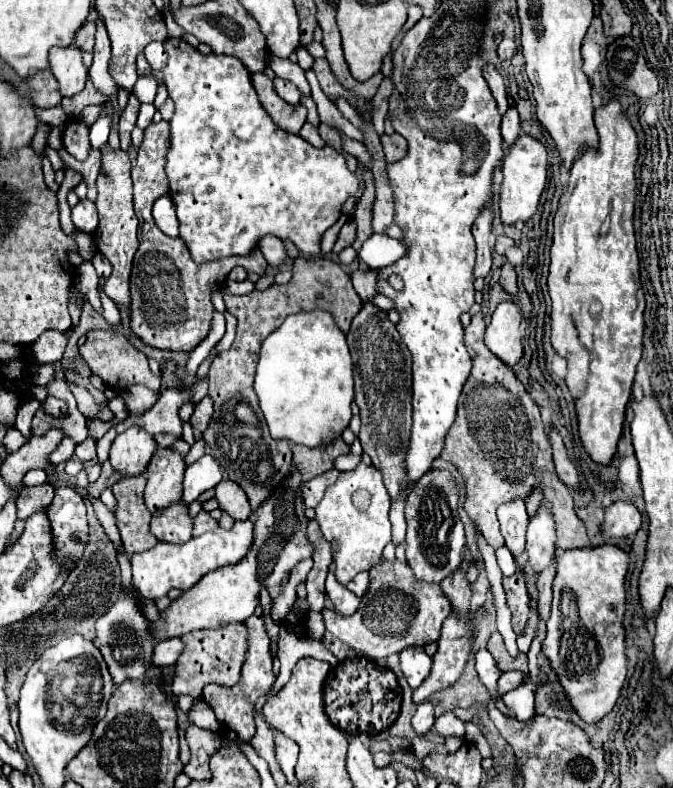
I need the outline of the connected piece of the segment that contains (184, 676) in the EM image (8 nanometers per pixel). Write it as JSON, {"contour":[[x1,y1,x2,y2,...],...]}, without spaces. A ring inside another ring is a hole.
{"contour":[[225,623,219,629,201,629,187,635,181,635,185,645,179,661,177,661,177,675,171,683,173,695,191,695,193,699,201,697,205,685,215,683,223,687,233,687,241,679,241,665,245,657,245,641,247,641,247,627,243,623]]}

